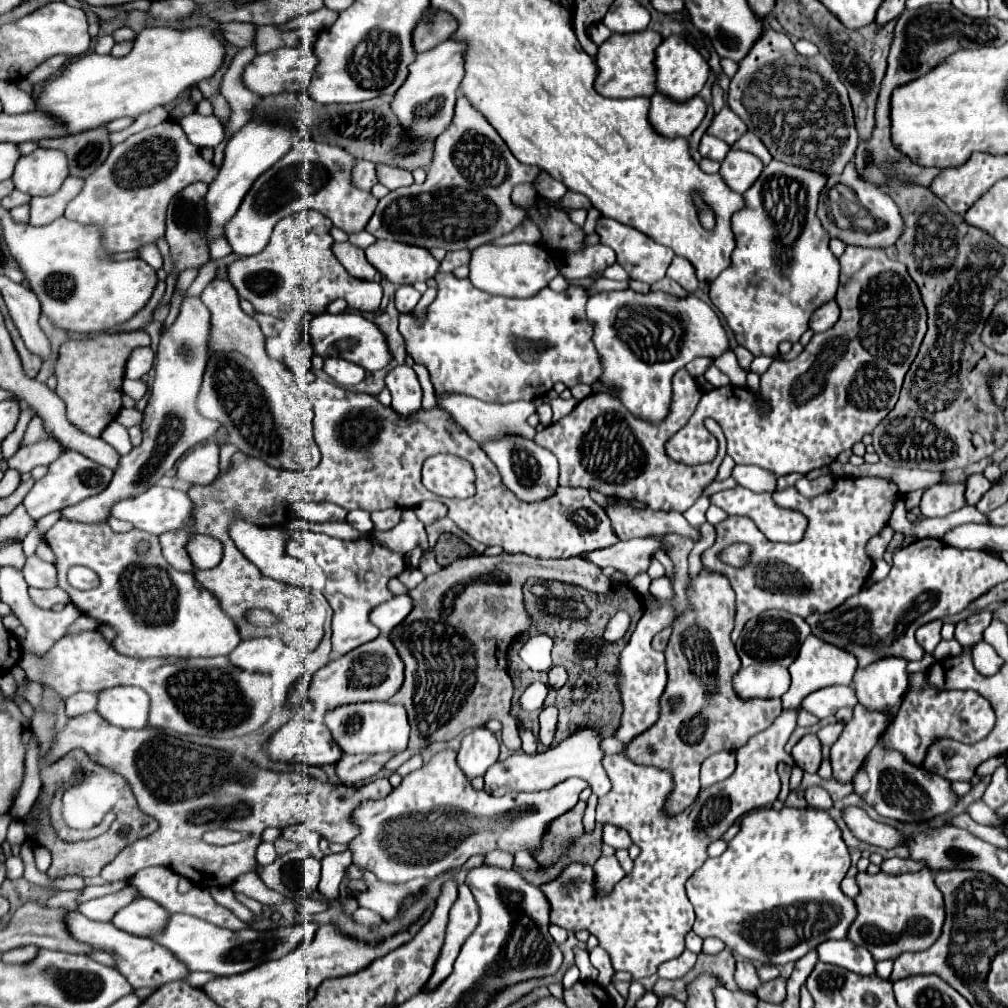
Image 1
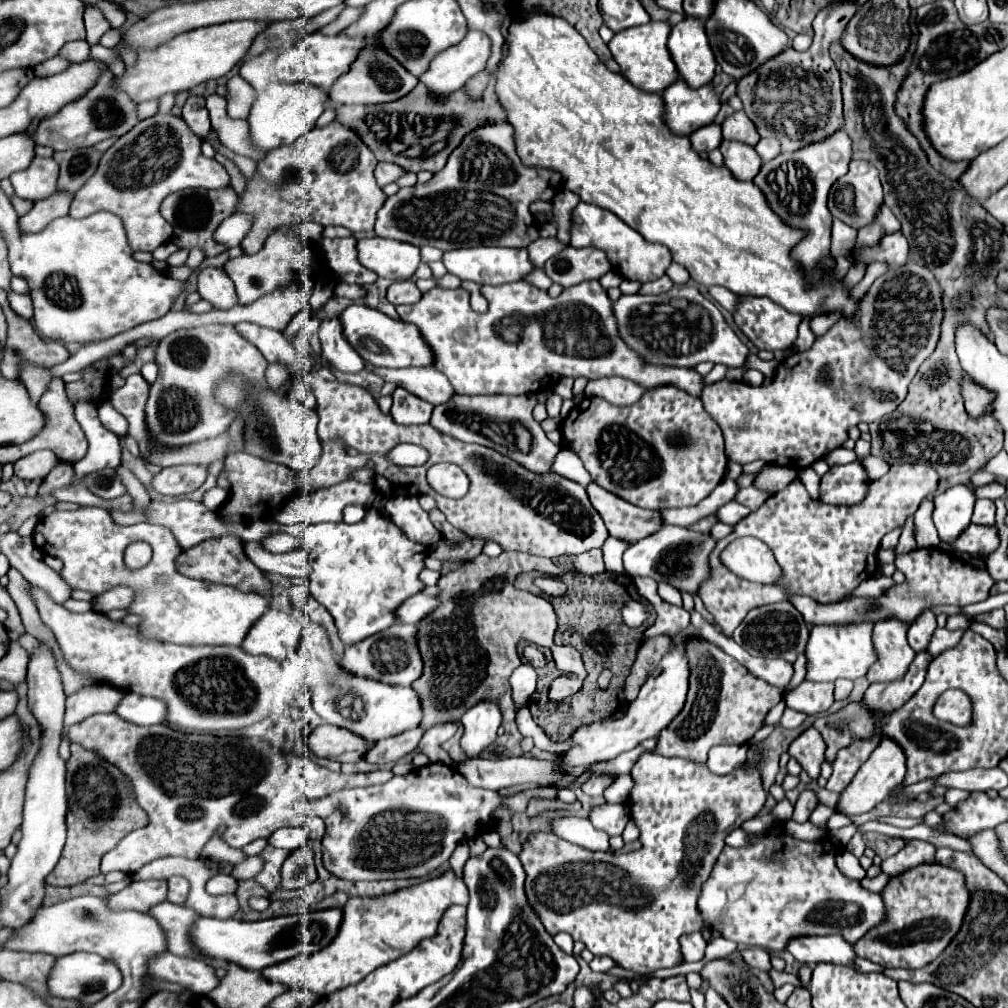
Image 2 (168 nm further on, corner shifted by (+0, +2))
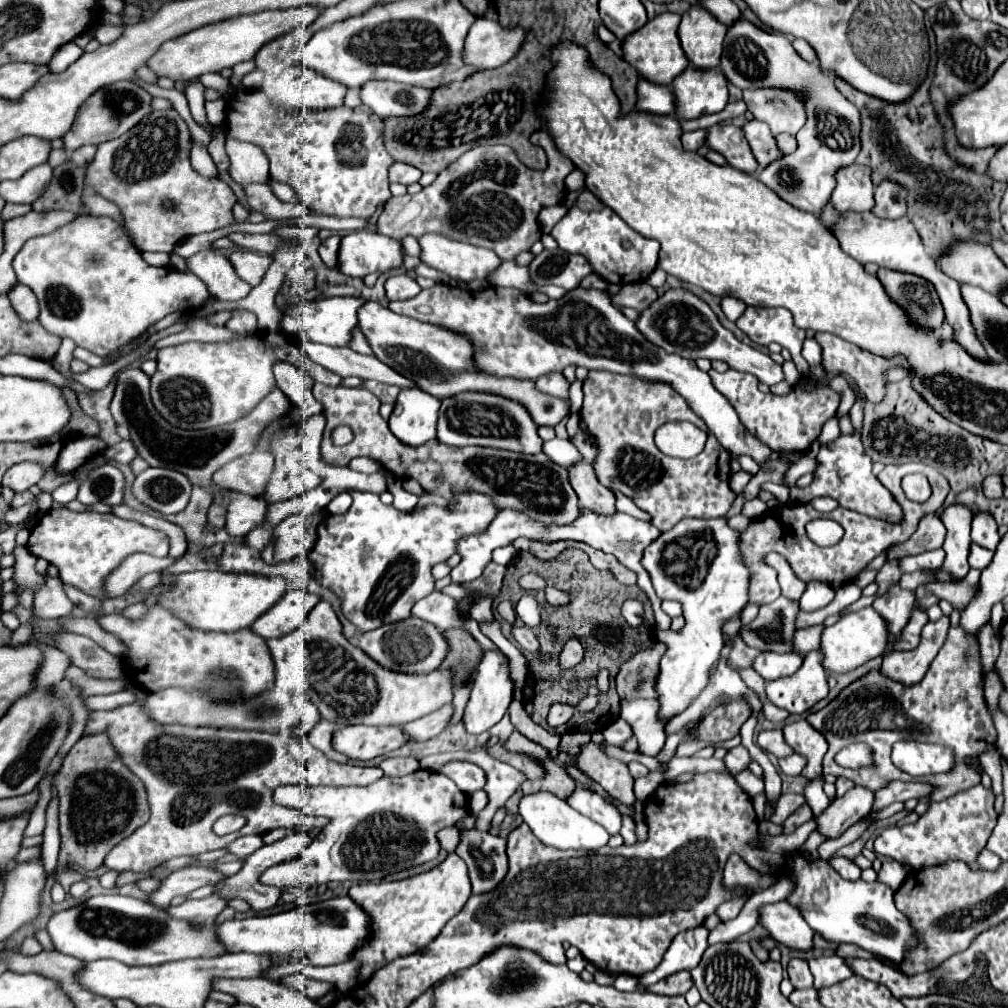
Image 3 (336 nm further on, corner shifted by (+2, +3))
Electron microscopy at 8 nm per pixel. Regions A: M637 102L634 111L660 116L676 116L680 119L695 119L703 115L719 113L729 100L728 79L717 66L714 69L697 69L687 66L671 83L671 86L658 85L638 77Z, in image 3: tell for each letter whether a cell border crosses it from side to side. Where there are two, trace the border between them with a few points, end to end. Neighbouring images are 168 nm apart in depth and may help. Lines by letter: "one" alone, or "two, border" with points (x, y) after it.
A: two, border (670, 86), (674, 95), (675, 114)

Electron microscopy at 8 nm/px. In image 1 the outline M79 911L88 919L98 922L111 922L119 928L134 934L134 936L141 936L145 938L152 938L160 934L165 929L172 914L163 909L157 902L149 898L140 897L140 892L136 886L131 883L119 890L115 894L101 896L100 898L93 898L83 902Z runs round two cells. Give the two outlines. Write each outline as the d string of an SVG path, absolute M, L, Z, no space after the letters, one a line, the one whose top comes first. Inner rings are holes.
M131 883L115 894L93 898L83 902L79 911L88 919L98 922L111 922L119 910L132 904L140 897L140 892Z
M138 897L132 904L119 910L111 923L134 936L152 938L165 929L171 916L154 900Z

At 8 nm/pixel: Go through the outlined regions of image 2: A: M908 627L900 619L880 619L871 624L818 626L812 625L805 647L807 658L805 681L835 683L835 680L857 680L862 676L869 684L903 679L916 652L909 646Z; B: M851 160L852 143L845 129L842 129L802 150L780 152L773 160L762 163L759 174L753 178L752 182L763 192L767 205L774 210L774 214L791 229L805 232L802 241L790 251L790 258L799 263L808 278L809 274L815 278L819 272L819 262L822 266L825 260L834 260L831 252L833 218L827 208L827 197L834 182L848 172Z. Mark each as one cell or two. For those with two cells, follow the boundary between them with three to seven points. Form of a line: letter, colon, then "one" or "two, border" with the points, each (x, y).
A: two, border (874, 624), (871, 630), (871, 642), (876, 659), (866, 670), (866, 675)
B: one

